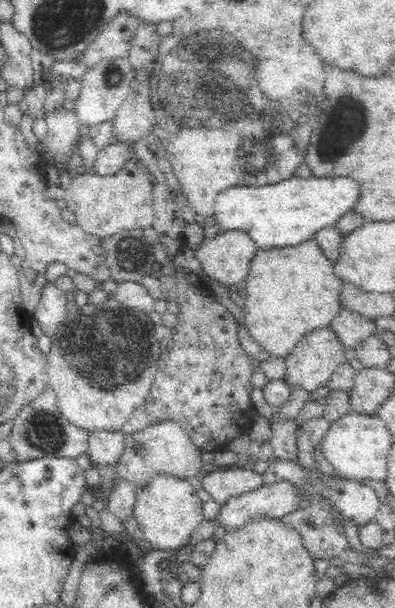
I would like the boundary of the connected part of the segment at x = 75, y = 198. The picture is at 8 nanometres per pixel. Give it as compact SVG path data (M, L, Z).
M132 163L112 175L73 173L71 186L66 190L61 204L75 214L76 222L83 227L86 234L100 239L122 228L149 228L154 219L153 187Z

